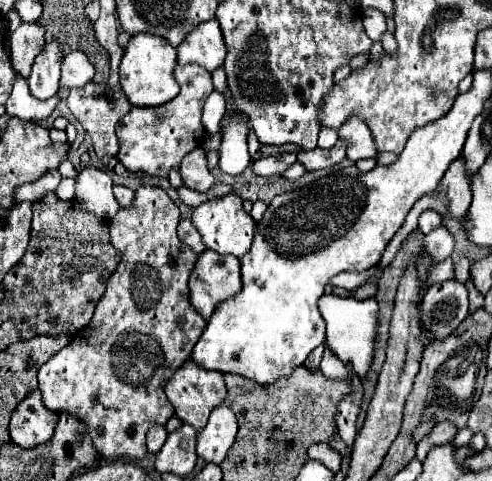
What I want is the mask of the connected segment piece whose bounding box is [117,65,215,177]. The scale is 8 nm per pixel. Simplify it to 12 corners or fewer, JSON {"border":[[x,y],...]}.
{"border":[[177,65],[179,95],[133,107],[117,125],[119,161],[155,177],[205,141],[215,89]]}

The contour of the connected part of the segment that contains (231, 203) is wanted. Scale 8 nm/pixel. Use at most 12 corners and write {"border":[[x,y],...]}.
{"border":[[237,193],[195,207],[207,249],[243,257],[255,221]]}

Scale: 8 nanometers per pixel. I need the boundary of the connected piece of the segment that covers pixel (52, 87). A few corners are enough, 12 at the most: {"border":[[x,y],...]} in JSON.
{"border":[[45,45],[29,75],[31,95],[49,99],[59,89],[63,53]]}

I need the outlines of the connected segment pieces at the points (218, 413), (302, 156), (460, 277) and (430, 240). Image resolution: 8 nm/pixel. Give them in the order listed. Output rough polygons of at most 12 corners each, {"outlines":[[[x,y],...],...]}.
{"outlines":[[[211,411],[197,435],[197,455],[221,463],[235,443],[237,417]],[[341,139],[331,149],[299,151],[307,171],[331,167],[345,159]],[[469,259],[455,261],[455,279],[467,283]],[[441,225],[425,235],[423,249],[433,261],[453,253],[453,237]]]}

